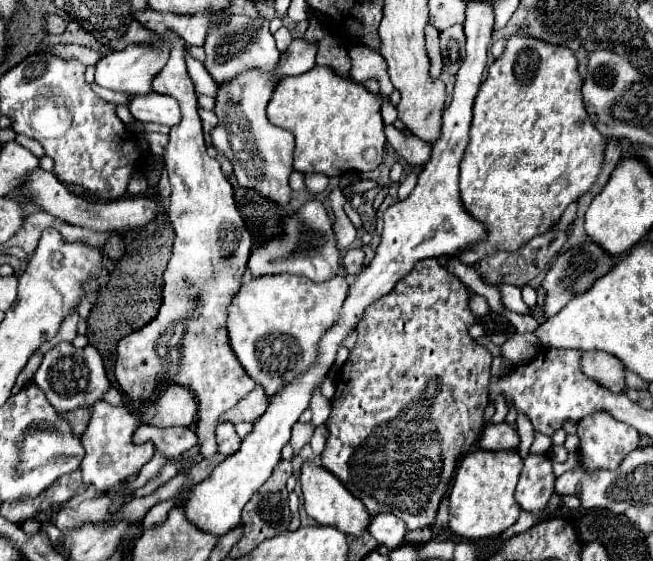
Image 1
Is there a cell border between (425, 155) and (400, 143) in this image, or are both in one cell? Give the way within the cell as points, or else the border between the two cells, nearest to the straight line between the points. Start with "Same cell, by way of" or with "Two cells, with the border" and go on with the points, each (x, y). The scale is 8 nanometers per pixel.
Same cell, by way of (414, 144)

